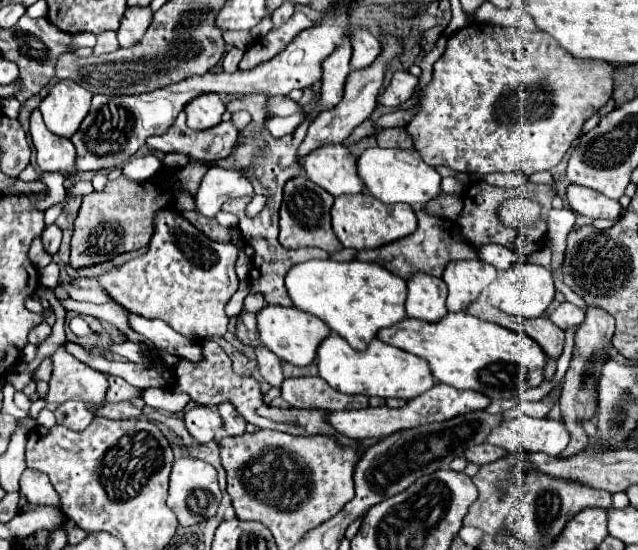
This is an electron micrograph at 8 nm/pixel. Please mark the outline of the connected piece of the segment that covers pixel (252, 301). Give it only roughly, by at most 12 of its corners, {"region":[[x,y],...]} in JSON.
{"region":[[249,294],[245,310],[257,312],[265,306],[263,294]]}

